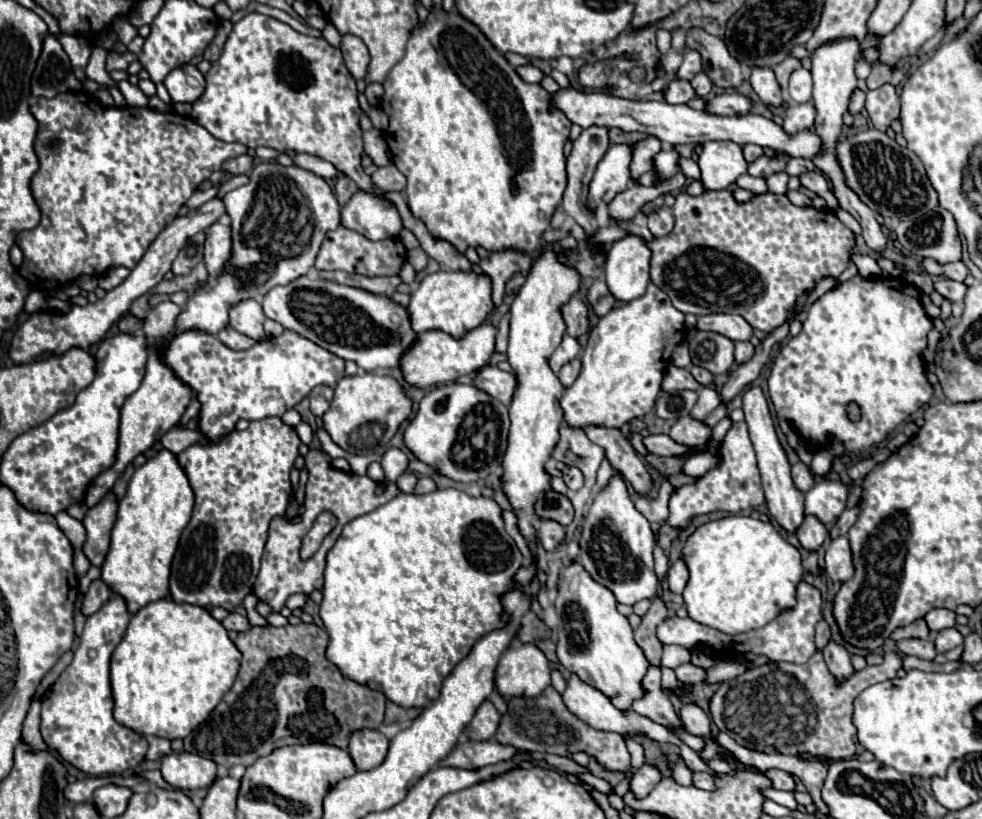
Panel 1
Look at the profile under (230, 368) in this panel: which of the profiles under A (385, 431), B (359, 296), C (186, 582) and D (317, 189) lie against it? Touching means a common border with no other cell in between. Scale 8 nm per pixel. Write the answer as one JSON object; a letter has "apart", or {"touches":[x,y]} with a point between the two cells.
{"A":{"touches":[339,380]},"B":{"touches":[316,344]},"C":{"touches":[266,417]},"D":{"touches":[197,328]}}

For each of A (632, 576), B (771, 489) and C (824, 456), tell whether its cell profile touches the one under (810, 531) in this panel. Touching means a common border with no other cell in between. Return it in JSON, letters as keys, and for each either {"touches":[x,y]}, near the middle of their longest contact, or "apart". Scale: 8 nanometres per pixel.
{"A":"apart","B":{"touches":[800,525]},"C":"apart"}

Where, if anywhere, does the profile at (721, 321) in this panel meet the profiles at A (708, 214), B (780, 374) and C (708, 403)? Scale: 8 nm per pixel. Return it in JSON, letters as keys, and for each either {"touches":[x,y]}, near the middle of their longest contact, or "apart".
{"A":{"touches":[729,313]},"B":"apart","C":"apart"}

